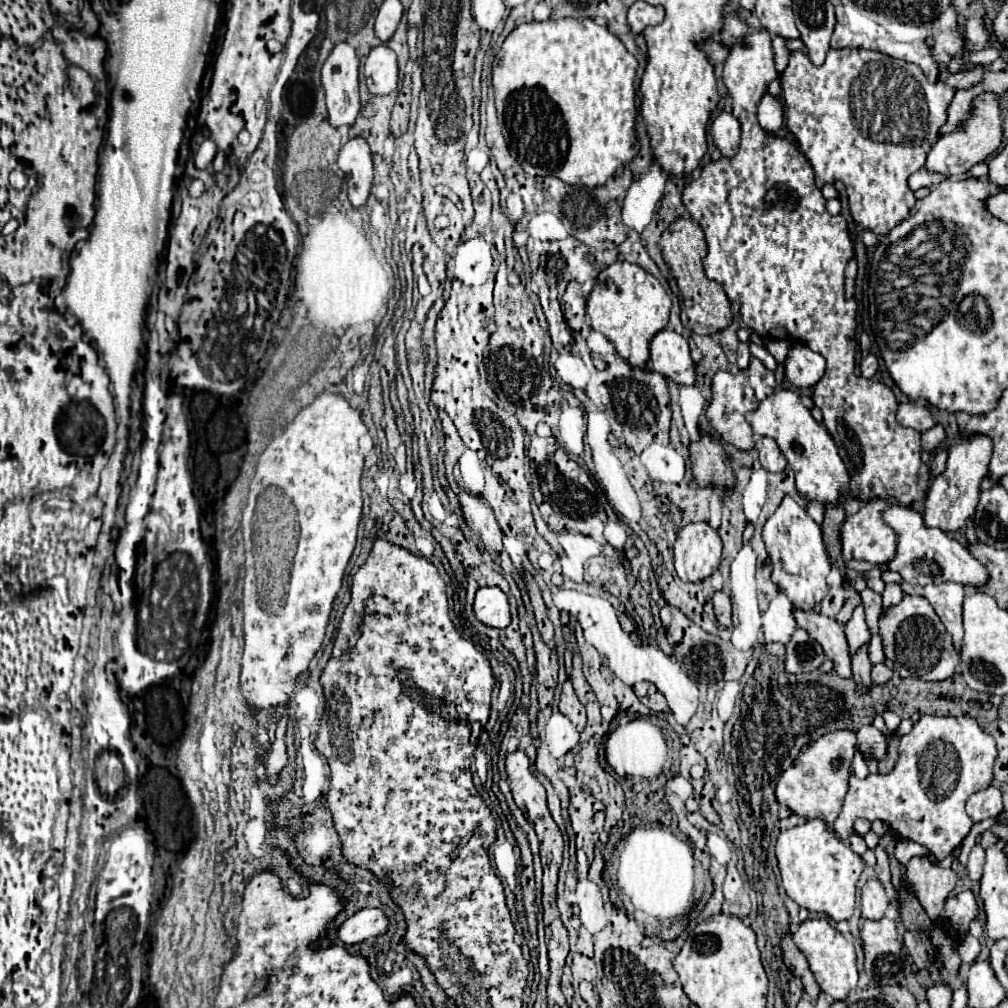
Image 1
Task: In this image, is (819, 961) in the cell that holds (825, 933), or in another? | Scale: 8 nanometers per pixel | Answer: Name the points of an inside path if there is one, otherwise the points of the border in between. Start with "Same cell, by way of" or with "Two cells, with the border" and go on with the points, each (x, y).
Same cell, by way of (819, 947)

